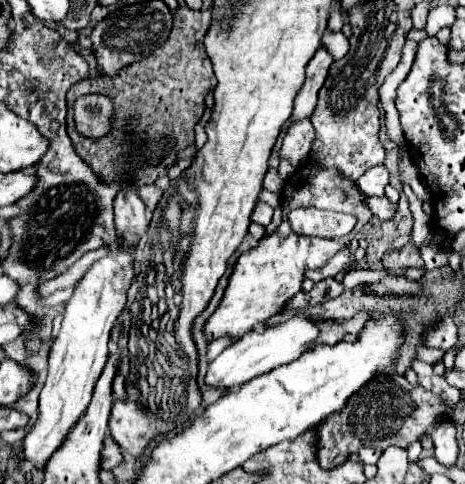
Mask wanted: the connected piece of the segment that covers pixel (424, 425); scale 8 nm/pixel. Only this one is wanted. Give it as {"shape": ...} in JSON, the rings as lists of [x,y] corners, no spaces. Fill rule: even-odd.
{"shape":[[[396,374],[378,376],[354,396],[350,396],[346,408],[340,414],[334,414],[330,420],[318,424],[318,464],[322,468],[336,468],[348,458],[348,454],[358,452],[364,444],[378,450],[388,446],[408,448],[410,442],[420,440],[426,432],[430,432],[446,410],[448,408],[440,402],[440,398],[424,390],[420,384],[414,386],[404,376]]]}

